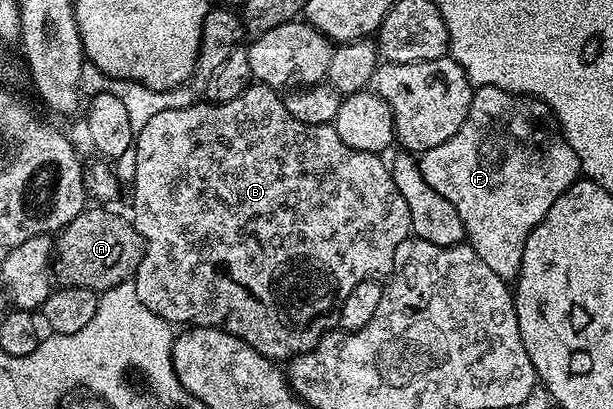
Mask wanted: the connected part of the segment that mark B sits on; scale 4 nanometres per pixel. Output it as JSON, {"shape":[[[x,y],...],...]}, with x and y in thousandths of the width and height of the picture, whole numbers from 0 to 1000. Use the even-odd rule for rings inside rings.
{"shape":[[[424,203],[408,205],[398,227],[375,247],[302,257],[297,267],[258,264],[256,279],[220,325],[217,384],[217,521],[214,538],[237,589],[237,621],[215,680],[220,711],[237,748],[268,785],[289,800],[344,800],[369,804],[377,819],[396,829],[423,868],[454,888],[470,885],[491,863],[507,858],[529,814],[545,802],[550,765],[560,751],[560,731],[579,704],[579,692],[604,682],[628,682],[639,670],[644,614],[651,594],[669,587],[670,516],[664,516],[664,487],[644,457],[636,406],[622,396],[613,374],[579,369],[553,340],[545,306],[488,301],[475,271],[468,271],[460,230]]]}

